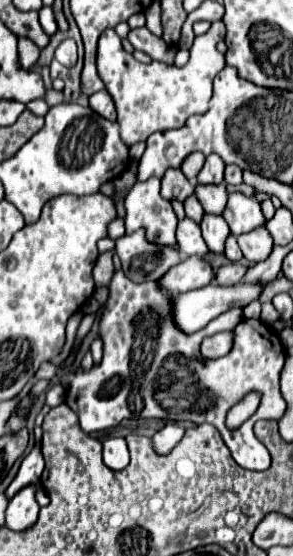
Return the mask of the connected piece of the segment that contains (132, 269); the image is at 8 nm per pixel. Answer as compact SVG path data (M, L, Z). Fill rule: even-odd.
M143 231L123 235L115 243L115 253L123 263L123 271L135 283L159 281L169 267L181 261L177 247L147 243L147 235L143 235Z

